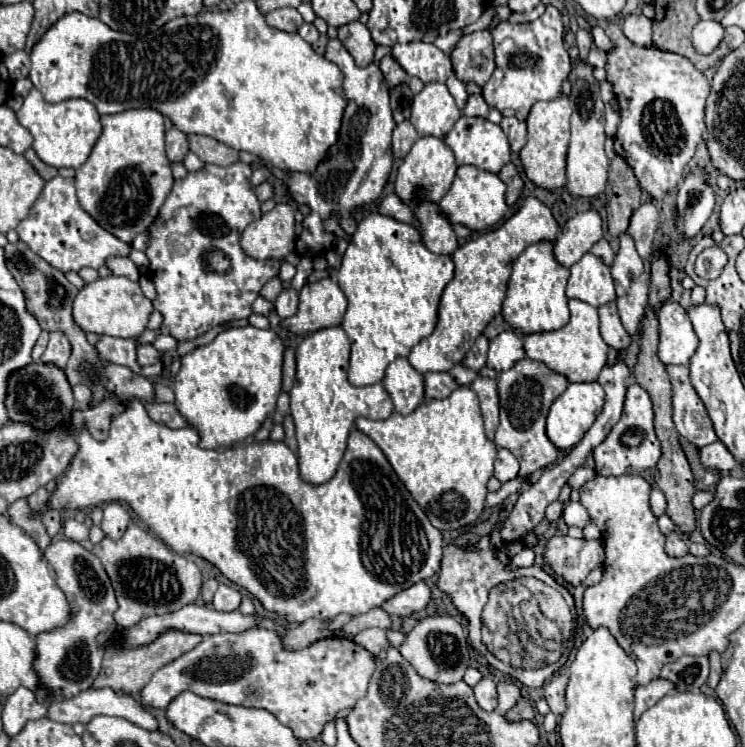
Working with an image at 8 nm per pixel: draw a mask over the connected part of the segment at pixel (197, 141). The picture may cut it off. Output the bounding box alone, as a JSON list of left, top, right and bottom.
[189,134,239,166]

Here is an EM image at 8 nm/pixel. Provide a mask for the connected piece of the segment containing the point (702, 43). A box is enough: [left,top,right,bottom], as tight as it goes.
[691,20,723,54]

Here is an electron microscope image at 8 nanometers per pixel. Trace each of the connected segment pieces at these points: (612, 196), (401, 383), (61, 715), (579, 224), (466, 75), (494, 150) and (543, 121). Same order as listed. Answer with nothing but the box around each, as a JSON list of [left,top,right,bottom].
[[607,156,641,236],[383,358,425,414],[49,688,159,730],[555,210,603,268],[449,30,495,86],[445,116,511,174],[521,94,571,188]]

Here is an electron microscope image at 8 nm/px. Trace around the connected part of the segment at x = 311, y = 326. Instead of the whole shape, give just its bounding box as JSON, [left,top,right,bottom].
[283,278,347,336]

